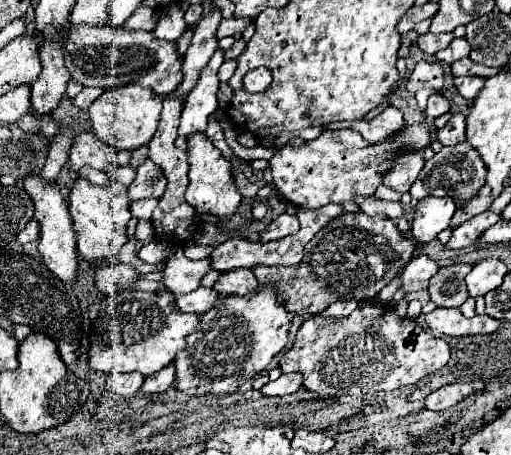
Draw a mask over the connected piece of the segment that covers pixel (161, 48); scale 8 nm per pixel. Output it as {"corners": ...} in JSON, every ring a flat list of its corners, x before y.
{"corners":[[114,25,98,29,72,27,62,45,70,75,86,87,112,89,118,85,140,83,164,97,174,85,178,85,178,81,182,81,182,57,176,51,176,41,158,41,148,31,126,31]]}

